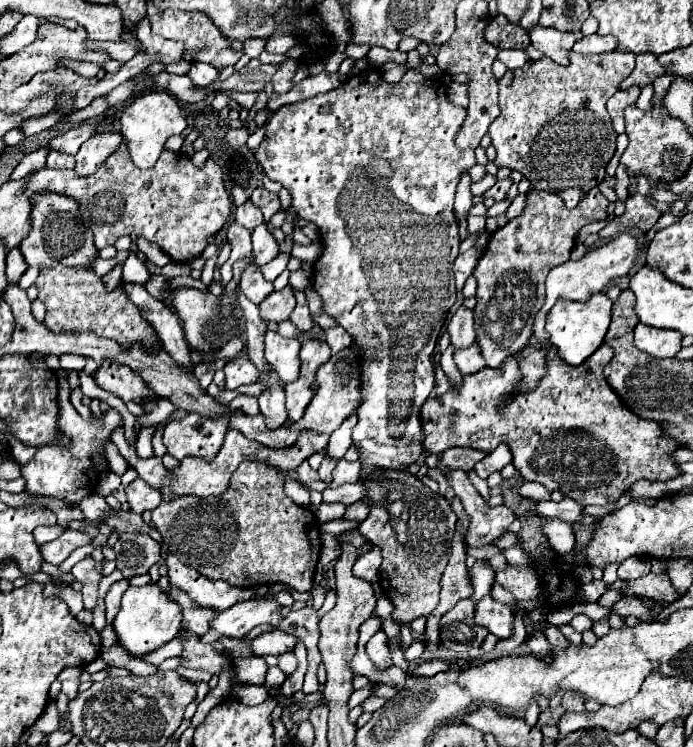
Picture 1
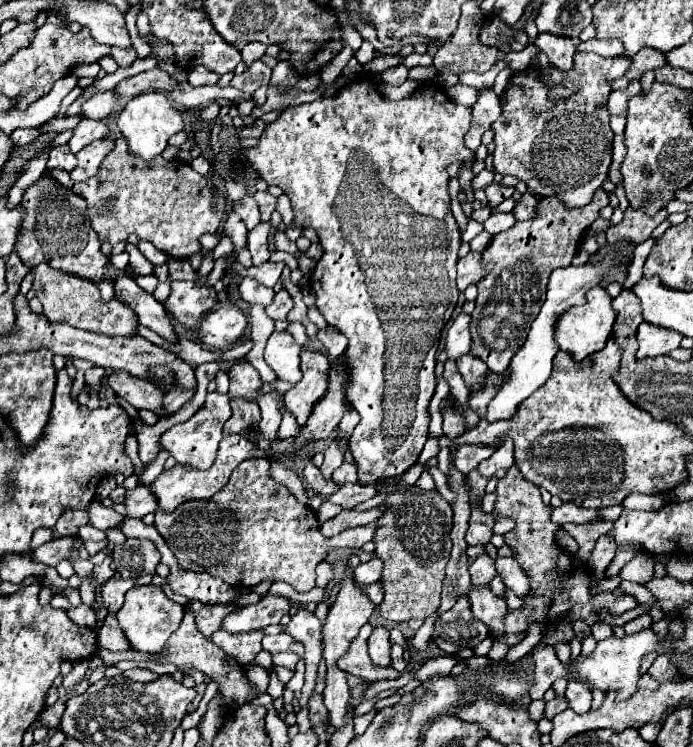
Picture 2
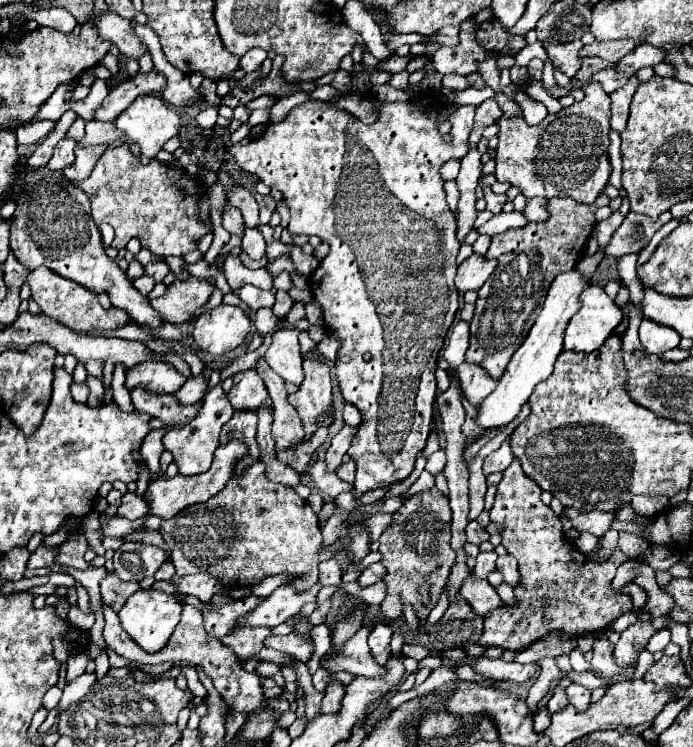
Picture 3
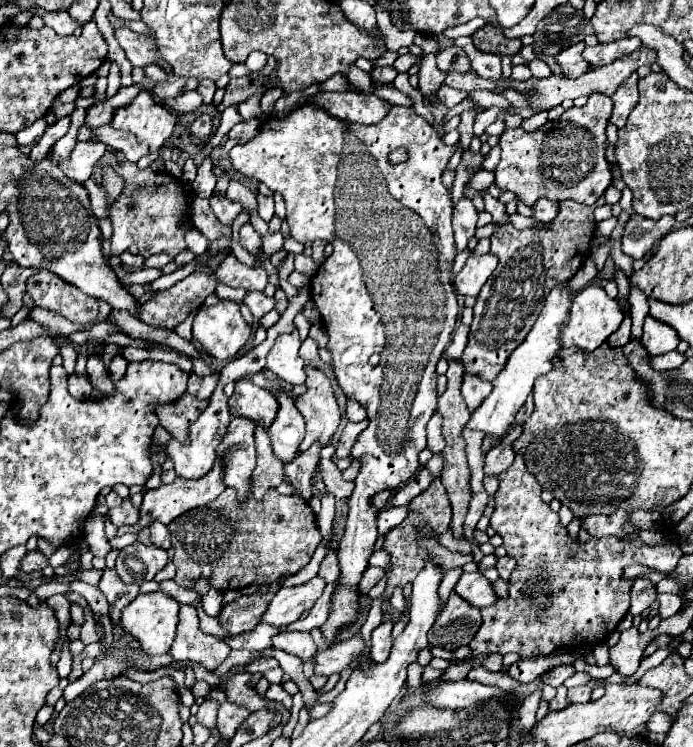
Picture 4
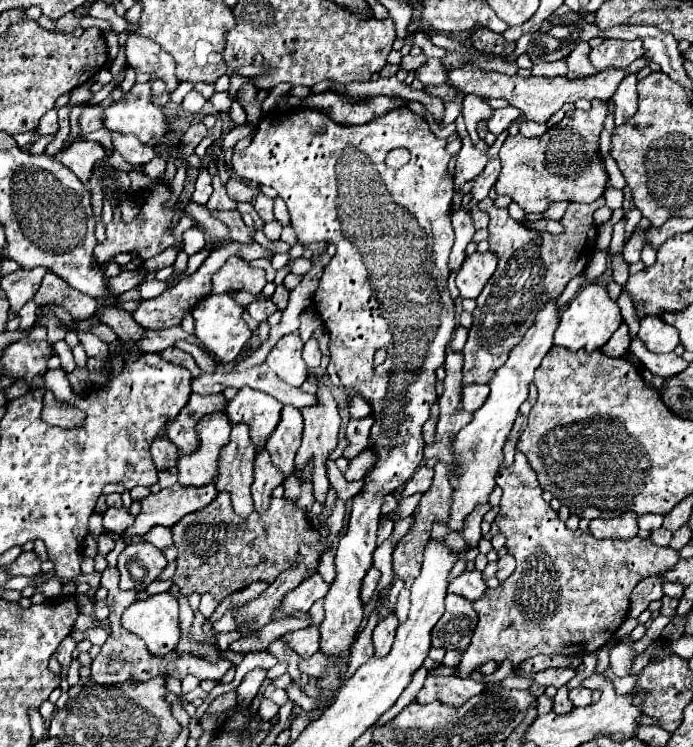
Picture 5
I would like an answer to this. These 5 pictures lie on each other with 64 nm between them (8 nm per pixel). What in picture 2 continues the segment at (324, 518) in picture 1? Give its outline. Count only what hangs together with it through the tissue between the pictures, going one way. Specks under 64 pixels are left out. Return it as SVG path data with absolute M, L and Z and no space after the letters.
M326 500L326 502L324 502L320 508L318 508L318 512L316 512L318 522L322 524L322 522L326 522L326 520L330 520L330 518L338 516L342 510L344 510L342 506L336 506L336 504L332 504L332 502L328 502L328 500Z

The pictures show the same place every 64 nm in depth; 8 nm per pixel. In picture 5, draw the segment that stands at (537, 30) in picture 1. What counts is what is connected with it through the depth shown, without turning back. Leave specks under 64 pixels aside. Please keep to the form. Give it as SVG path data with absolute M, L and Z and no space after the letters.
M580 42L576 44L576 48L564 58L566 66L568 66L568 78L584 78L584 76L590 76L590 74L596 74L598 70L590 64L588 60L588 52L590 52L590 46L588 42Z

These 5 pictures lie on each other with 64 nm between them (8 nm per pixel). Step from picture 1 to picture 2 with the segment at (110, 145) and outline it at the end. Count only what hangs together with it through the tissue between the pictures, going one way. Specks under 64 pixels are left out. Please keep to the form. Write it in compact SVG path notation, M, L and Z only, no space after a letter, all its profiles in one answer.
M108 138L108 140L94 140L92 144L84 146L84 148L76 154L78 166L70 172L70 178L72 178L74 182L92 178L92 176L98 172L104 156L106 156L108 152L112 152L114 144L116 144L116 142L114 142L112 138Z

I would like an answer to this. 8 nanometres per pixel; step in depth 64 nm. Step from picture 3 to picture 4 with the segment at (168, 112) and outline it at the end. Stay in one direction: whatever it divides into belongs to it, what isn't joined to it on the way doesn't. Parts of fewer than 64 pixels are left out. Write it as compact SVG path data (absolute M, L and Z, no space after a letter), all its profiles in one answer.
M140 92L128 106L116 110L112 126L134 134L140 142L148 144L150 154L158 154L162 144L172 136L176 116L154 94Z

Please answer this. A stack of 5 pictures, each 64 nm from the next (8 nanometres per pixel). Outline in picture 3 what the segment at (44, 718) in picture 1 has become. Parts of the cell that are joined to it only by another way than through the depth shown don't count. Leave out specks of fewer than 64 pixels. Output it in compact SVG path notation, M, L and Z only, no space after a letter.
M84 672L82 676L78 676L76 680L72 680L72 682L68 682L68 686L64 686L64 694L62 694L62 700L60 700L60 710L58 712L62 712L64 708L68 708L72 702L78 702L90 688L92 688L92 684L96 682L96 674L92 672L92 674L88 674L88 672Z

